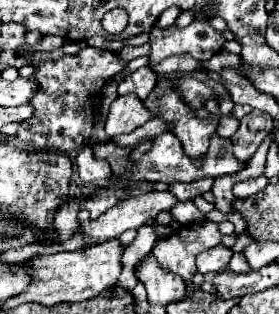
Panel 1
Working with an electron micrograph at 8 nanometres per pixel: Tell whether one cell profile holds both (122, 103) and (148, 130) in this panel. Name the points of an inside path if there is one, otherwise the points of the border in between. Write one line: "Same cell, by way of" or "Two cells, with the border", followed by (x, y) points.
Two cells, with the border (114, 139), (118, 136), (123, 136), (124, 134), (132, 133), (135, 129), (142, 127), (147, 121), (149, 121), (149, 119), (152, 118)

